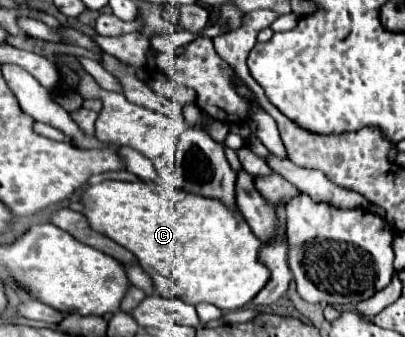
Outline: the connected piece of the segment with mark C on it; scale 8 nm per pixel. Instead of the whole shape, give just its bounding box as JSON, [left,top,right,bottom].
[81,180,269,310]

